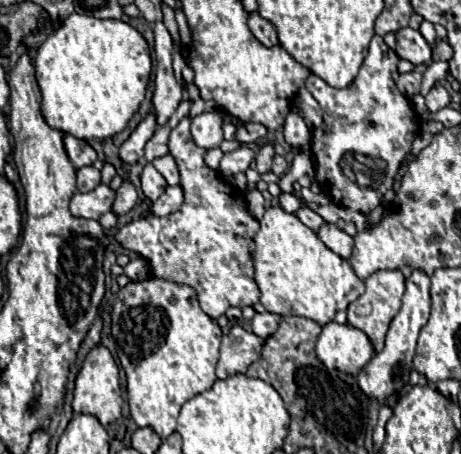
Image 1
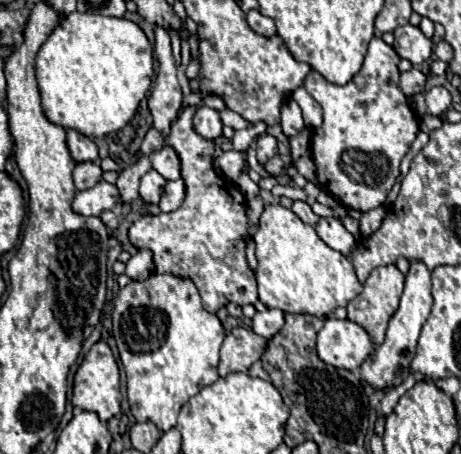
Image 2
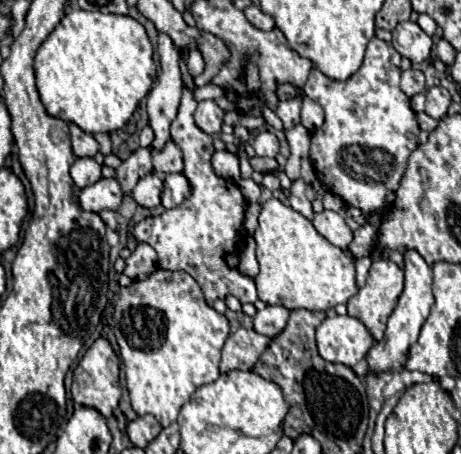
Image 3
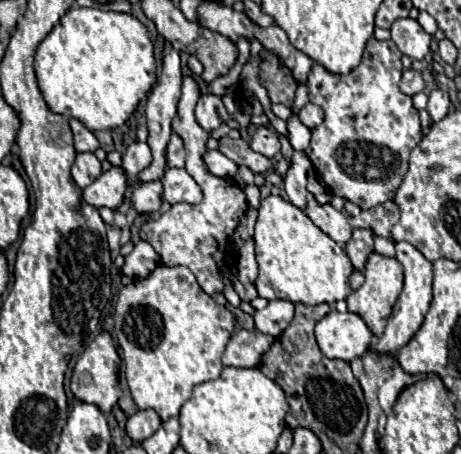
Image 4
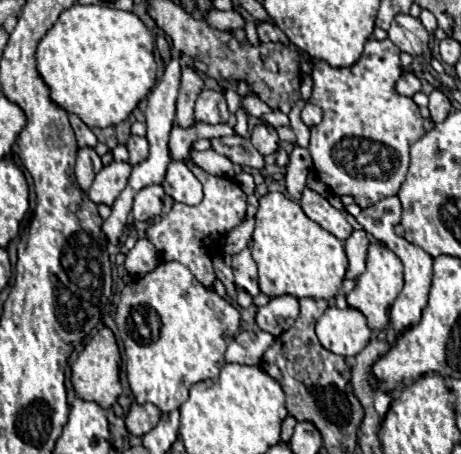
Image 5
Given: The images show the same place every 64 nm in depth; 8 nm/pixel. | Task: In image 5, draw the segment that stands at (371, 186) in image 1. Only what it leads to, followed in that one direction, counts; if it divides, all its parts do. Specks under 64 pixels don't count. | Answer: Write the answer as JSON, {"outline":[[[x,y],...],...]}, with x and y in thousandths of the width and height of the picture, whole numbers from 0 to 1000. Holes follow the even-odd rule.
{"outline":[[[803,84],[790,97],[785,123],[764,145],[725,150],[711,137],[690,132],[681,137],[681,150],[677,150],[681,203],[672,225],[703,242],[703,264],[677,282],[668,330],[677,339],[681,361],[690,361],[694,401],[707,405],[720,427],[768,432],[781,458],[798,458],[816,449],[816,441],[829,441],[833,432],[850,432],[863,423],[885,379],[889,322],[924,295],[915,278],[911,242],[898,229],[898,220],[868,211],[855,198],[855,185],[868,167],[872,167],[868,110],[842,84],[837,88]]]}

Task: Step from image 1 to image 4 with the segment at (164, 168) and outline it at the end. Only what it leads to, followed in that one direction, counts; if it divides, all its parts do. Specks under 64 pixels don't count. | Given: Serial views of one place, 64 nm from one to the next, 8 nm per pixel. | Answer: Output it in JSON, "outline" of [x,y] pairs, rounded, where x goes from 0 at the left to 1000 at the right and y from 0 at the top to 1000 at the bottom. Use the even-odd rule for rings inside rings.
{"outline":[[[377,291],[369,313],[364,313],[364,330],[360,330],[360,352],[364,352],[364,366],[382,366],[382,370],[395,370],[399,366],[399,348],[403,348],[403,330],[399,330],[399,313],[395,304]]]}

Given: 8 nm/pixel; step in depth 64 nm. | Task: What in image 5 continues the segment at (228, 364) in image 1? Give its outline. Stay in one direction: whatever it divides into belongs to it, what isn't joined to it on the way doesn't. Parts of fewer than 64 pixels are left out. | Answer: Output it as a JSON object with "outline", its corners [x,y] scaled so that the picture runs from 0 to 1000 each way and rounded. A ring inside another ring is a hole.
{"outline":[[[547,727],[547,731],[521,731],[508,740],[508,749],[495,758],[490,771],[490,797],[512,797],[512,802],[534,802],[551,806],[564,802],[568,780],[586,767],[594,753],[594,740],[568,727]]]}

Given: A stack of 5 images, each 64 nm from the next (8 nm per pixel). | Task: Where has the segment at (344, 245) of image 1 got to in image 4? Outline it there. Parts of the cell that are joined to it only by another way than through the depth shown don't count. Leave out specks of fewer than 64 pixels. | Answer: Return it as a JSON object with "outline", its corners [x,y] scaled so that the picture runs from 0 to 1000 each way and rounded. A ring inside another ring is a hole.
{"outline":[[[668,423],[668,445],[659,467],[698,511],[707,511],[733,537],[746,542],[764,524],[764,498],[755,493],[751,476],[716,449],[690,449],[672,423]]]}

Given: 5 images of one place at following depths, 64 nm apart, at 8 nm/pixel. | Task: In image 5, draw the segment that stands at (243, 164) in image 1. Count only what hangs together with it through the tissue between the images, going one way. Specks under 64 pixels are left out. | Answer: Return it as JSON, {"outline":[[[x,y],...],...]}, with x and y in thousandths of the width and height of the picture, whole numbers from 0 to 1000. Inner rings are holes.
{"outline":[[[412,330],[408,344],[399,348],[403,361],[425,361],[434,366],[438,374],[447,374],[451,383],[464,383],[464,388],[495,388],[495,392],[508,392],[508,361],[482,344],[482,339],[469,339],[464,330],[443,330],[443,335],[425,335],[425,330]]]}

